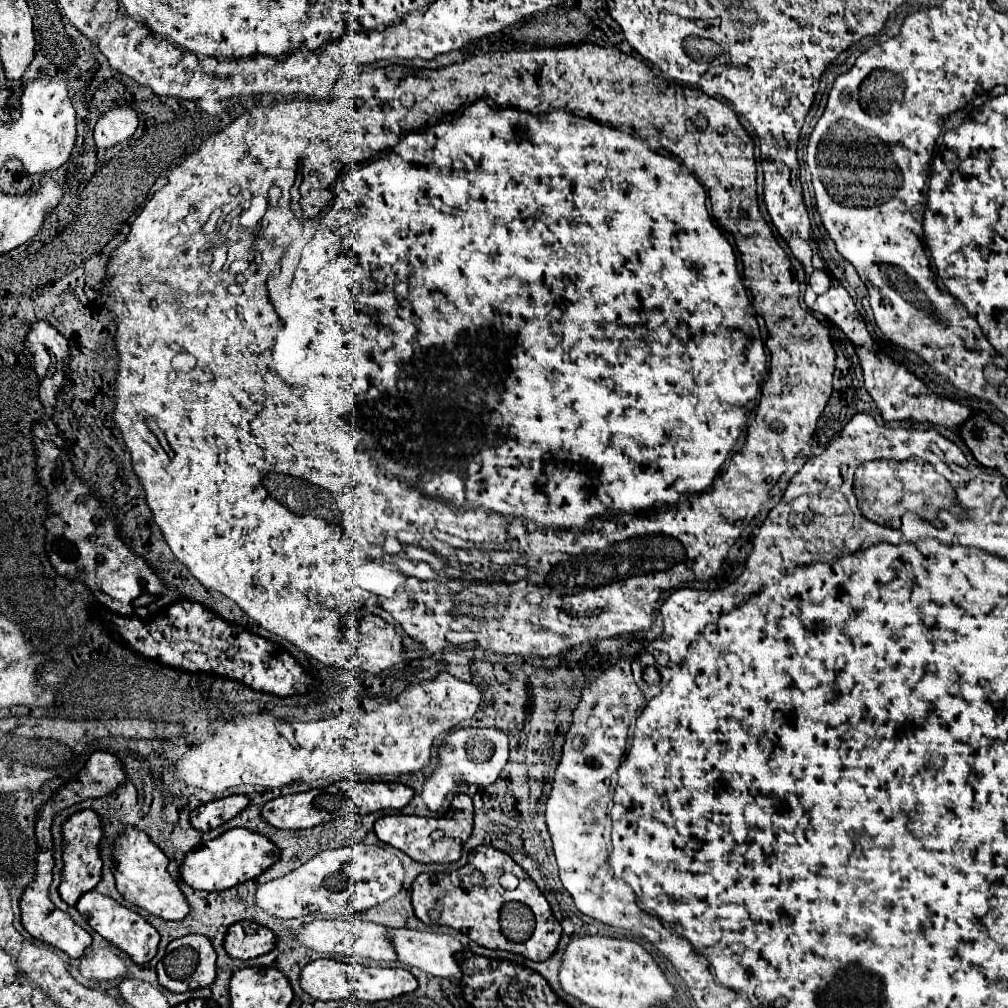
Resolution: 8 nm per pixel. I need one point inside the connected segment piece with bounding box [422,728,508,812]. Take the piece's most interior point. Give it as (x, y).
(462, 764)

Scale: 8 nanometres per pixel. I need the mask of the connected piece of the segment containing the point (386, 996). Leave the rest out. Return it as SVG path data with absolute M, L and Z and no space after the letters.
M314 960L304 966L300 974L300 986L316 1000L346 1000L350 996L362 1002L378 1002L390 1000L400 994L414 992L418 988L416 978L402 968L376 968L376 966L360 966L350 962L336 960Z

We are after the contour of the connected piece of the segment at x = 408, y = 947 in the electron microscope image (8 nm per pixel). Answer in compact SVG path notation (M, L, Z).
M410 928L392 930L390 936L400 962L416 966L432 976L462 978L456 954L462 952L464 946L454 936Z

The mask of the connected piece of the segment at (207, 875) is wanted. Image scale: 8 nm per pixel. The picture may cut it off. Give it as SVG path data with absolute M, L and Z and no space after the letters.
M234 828L224 832L220 838L210 840L190 854L186 854L184 864L180 866L182 878L196 890L228 890L236 884L258 878L264 870L268 870L280 858L278 846L262 834L256 834L246 828Z

